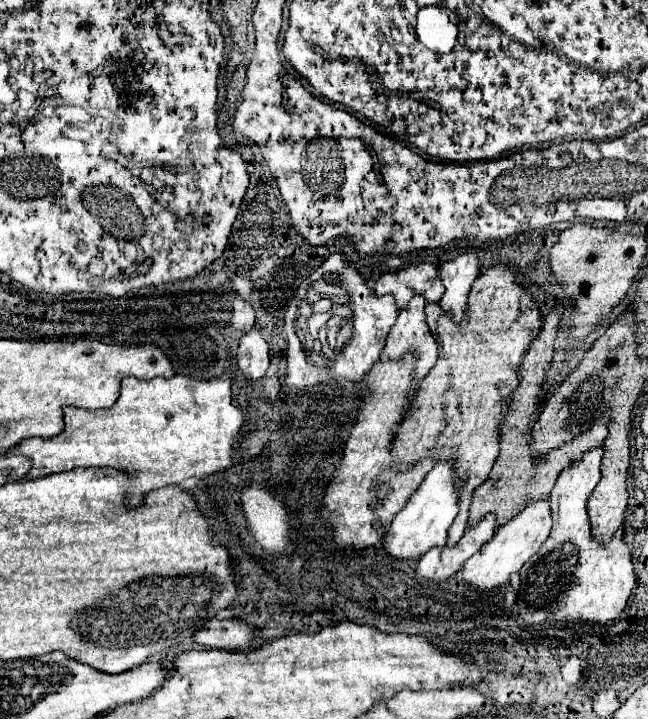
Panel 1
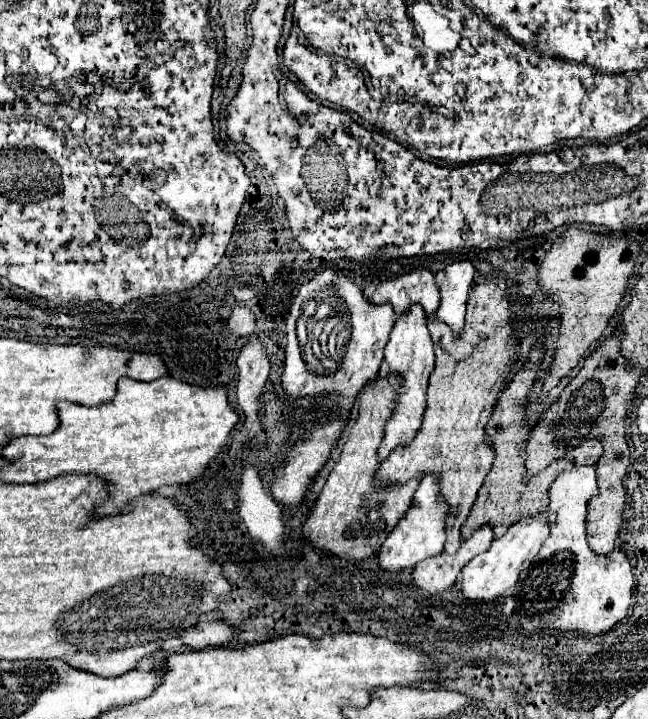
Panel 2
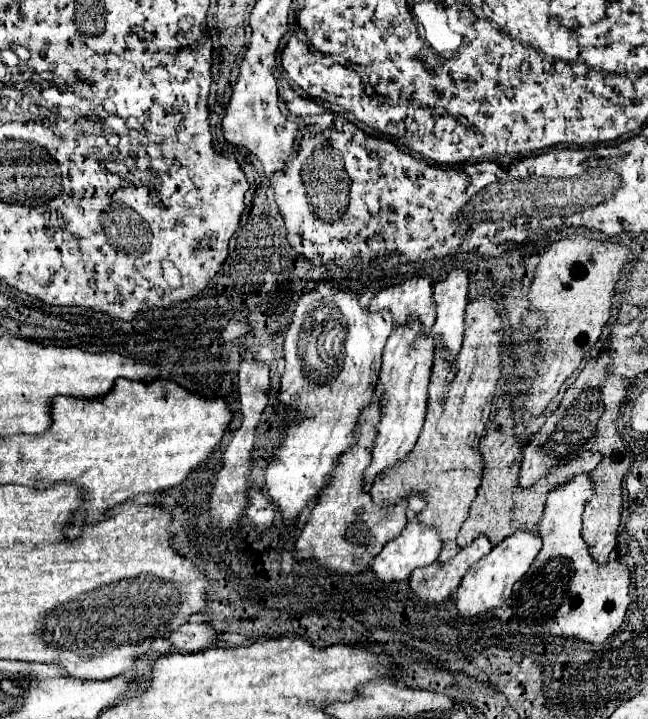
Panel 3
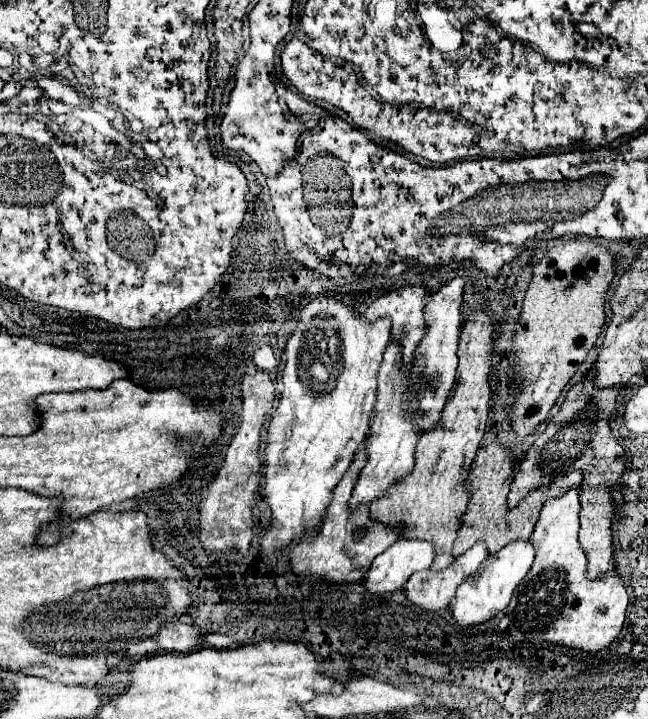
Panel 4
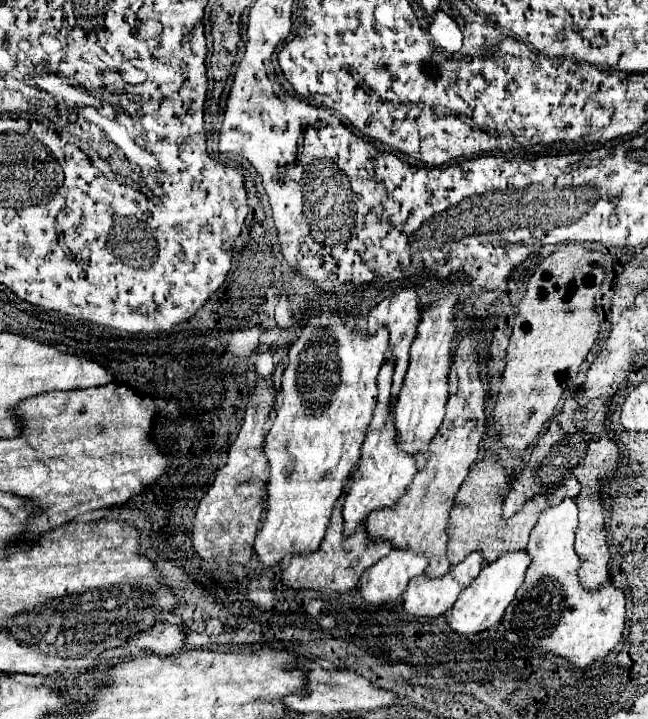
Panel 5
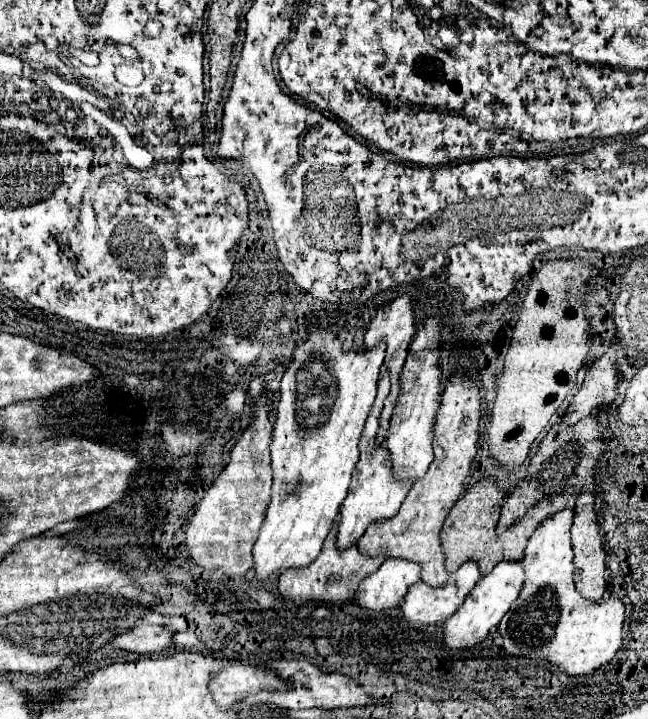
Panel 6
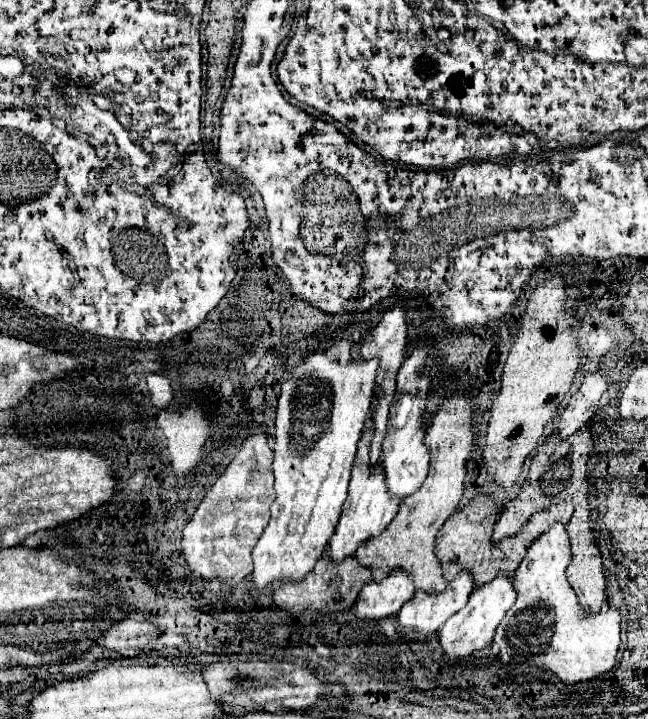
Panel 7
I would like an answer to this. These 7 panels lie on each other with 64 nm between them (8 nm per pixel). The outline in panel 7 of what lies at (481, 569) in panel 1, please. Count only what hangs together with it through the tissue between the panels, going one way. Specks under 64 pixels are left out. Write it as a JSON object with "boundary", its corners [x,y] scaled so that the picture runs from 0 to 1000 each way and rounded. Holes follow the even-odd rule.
{"boundary":[[[778,796],[765,798],[753,812],[744,812],[741,818],[731,818],[725,826],[722,840],[704,851],[698,860],[688,862],[688,868],[679,873],[679,896],[691,915],[722,915],[728,907],[753,898],[762,887],[762,879],[778,860],[778,854],[790,846],[796,837],[796,818],[793,804],[781,801]]]}

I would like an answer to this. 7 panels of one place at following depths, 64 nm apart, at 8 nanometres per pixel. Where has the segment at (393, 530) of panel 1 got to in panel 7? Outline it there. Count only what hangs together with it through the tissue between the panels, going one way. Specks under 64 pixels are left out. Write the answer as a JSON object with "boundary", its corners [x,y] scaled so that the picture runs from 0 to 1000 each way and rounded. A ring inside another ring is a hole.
{"boundary":[[[605,790],[590,807],[577,807],[556,821],[543,848],[556,860],[593,860],[611,854],[627,834],[639,826],[636,801],[630,796]]]}

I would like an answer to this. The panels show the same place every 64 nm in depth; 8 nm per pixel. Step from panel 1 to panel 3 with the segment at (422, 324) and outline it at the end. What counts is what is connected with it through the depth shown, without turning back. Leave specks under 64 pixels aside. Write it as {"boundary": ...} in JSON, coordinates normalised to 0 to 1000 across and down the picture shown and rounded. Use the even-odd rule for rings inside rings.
{"boundary":[[[630,451],[630,456],[608,456],[608,462],[599,470],[586,515],[586,531],[593,534],[590,587],[583,590],[583,606],[574,626],[574,645],[562,656],[565,682],[571,682],[577,665],[586,656],[627,637],[645,612],[657,579],[660,529],[670,503],[667,490],[670,478],[667,473],[660,473],[660,465],[648,467],[648,451]]]}

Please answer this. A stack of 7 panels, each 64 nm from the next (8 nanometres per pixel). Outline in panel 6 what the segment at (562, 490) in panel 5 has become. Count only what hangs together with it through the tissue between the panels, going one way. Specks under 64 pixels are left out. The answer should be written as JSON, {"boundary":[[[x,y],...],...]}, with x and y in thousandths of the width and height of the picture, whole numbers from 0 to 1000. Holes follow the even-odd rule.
{"boundary":[[[756,662],[741,665],[698,704],[691,720],[688,720],[685,732],[682,732],[682,762],[685,762],[685,773],[688,773],[688,793],[691,796],[704,796],[713,782],[735,779],[738,787],[741,787],[741,796],[753,798],[775,779],[802,779],[809,773],[812,751],[827,737],[827,732],[843,718],[849,718],[852,712],[861,712],[867,707],[883,707],[889,701],[889,690],[892,690],[892,684],[883,682],[883,684],[873,684],[873,687],[861,687],[861,690],[849,690],[849,693],[830,695],[821,704],[821,709],[815,709],[790,734],[784,734],[775,743],[765,743],[765,729],[769,729],[769,718],[772,718],[778,687],[765,676],[762,665],[756,665]]]}

